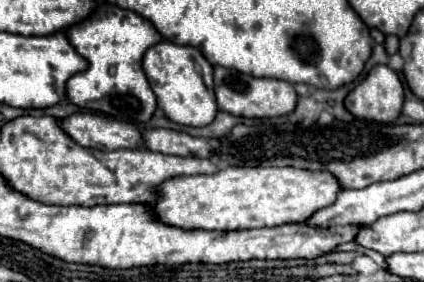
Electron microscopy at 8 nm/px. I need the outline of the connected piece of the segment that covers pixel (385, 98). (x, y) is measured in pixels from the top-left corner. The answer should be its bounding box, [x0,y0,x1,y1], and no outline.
[345,65,403,123]

